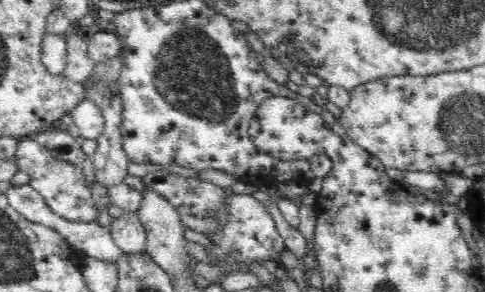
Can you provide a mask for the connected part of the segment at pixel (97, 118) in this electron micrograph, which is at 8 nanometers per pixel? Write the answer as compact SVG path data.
M84 97L71 112L74 124L80 129L84 139L97 139L105 129L105 118L99 106Z

